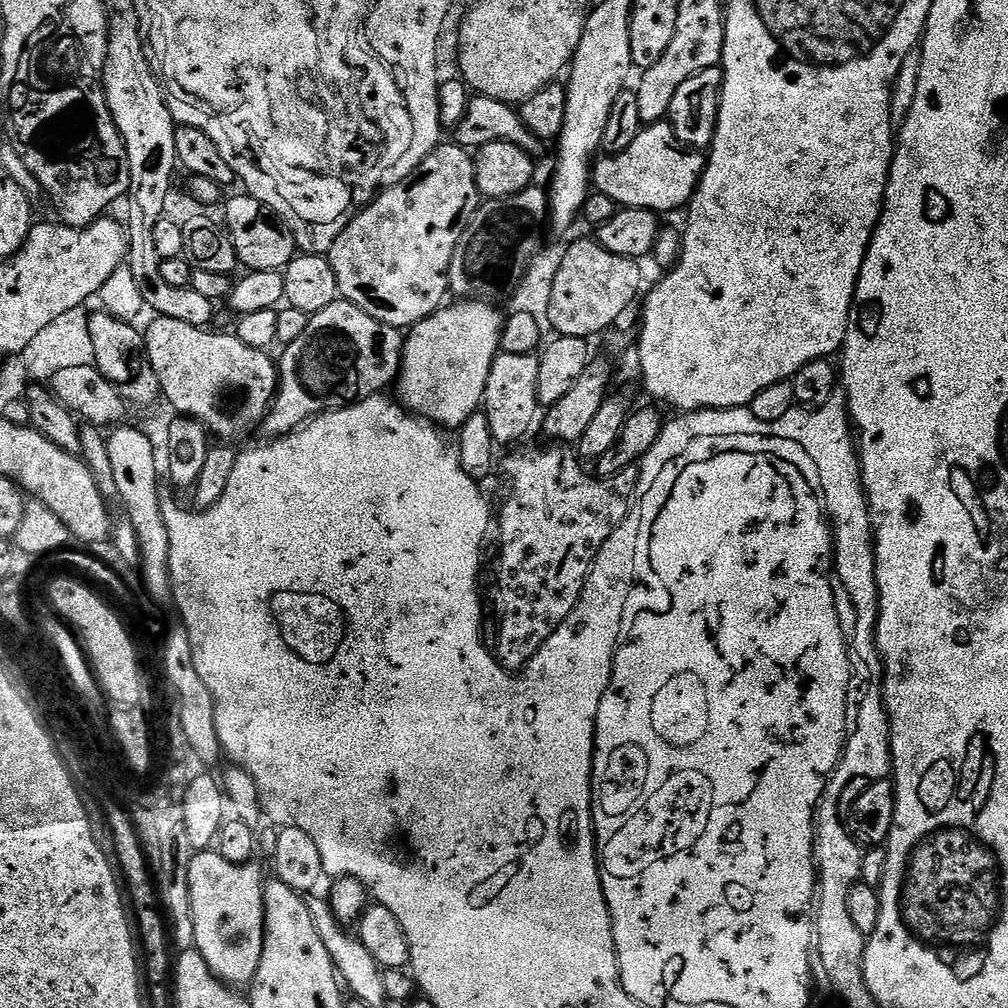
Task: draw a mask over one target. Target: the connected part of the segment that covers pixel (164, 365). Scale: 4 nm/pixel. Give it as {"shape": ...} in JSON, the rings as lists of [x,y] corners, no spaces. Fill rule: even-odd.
{"shape":[[[156,316],[153,319],[153,324],[146,328],[146,351],[148,354],[148,362],[151,364],[154,374],[158,374],[160,379],[160,390],[163,399],[169,400],[177,409],[175,410],[179,415],[189,417],[193,420],[198,421],[199,424],[203,424],[205,428],[208,429],[209,433],[213,437],[216,436],[217,441],[220,442],[232,442],[228,440],[240,440],[243,438],[247,432],[252,432],[263,425],[264,420],[268,416],[268,410],[272,406],[273,400],[276,399],[276,389],[278,387],[278,364],[275,359],[271,360],[268,357],[269,353],[267,351],[261,350],[259,348],[251,348],[246,346],[246,342],[242,342],[235,334],[228,334],[228,336],[223,336],[220,332],[212,332],[208,328],[195,328],[190,326],[186,322],[178,322],[178,318],[166,318],[165,316]]]}

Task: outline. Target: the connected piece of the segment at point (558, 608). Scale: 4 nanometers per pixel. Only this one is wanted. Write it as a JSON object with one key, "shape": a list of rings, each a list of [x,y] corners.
{"shape":[[[548,447],[552,448],[524,452],[502,464],[504,480],[508,483],[504,505],[498,508],[500,592],[504,595],[504,617],[500,620],[500,645],[494,648],[494,655],[502,667],[513,674],[523,672],[532,663],[538,650],[542,650],[558,626],[562,626],[576,609],[596,556],[617,526],[629,519],[636,498],[636,483],[640,480],[635,467],[623,468],[617,476],[607,478],[587,476],[580,469],[581,461],[571,447]]]}

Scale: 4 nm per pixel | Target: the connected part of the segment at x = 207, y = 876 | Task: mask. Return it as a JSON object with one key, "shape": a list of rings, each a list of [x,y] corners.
{"shape":[[[197,851],[190,862],[190,902],[194,914],[195,951],[206,958],[206,966],[229,986],[251,985],[260,966],[264,949],[264,885],[266,875],[256,862],[235,864],[226,862],[219,851]]]}

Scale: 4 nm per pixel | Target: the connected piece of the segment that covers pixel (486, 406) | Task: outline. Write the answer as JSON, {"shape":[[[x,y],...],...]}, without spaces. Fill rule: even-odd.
{"shape":[[[504,352],[496,357],[494,366],[490,370],[490,378],[484,395],[483,411],[490,422],[490,432],[494,434],[497,445],[516,444],[532,428],[532,423],[537,423],[538,413],[542,405],[538,398],[538,370],[540,369],[540,356],[536,354],[510,354]]]}

